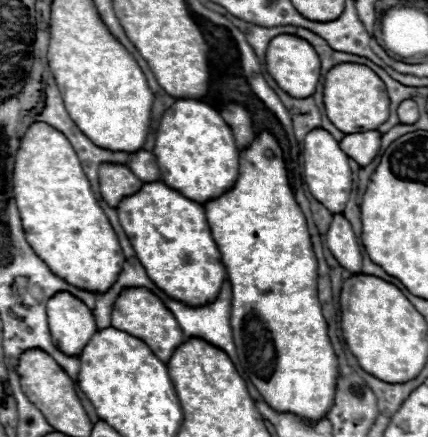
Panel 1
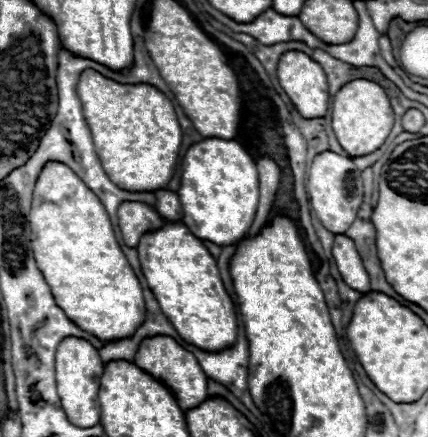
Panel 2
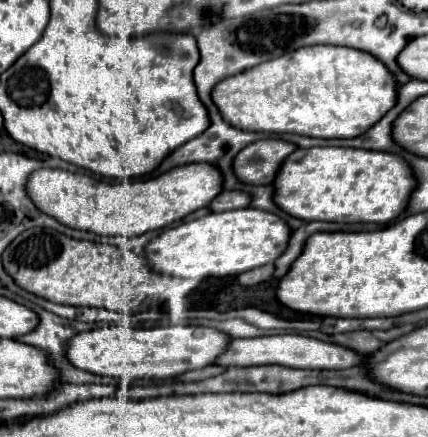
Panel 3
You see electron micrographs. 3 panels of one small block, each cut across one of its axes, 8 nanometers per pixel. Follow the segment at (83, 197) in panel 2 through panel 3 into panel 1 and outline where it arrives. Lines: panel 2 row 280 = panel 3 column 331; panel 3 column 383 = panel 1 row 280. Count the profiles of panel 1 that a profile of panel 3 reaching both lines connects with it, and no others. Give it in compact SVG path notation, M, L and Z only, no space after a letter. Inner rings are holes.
M34 122L20 142L14 164L14 198L26 240L50 270L80 290L108 292L124 266L122 248L94 198L72 144L44 122Z

